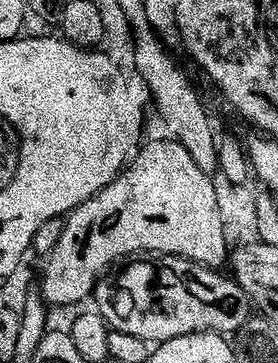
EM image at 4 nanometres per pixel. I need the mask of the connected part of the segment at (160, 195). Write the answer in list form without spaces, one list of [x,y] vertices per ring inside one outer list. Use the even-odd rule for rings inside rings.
[[[175,139],[167,140],[168,141],[152,141],[144,150],[141,148],[139,152],[135,154],[134,160],[131,164],[125,168],[124,172],[121,173],[119,177],[114,179],[114,183],[107,185],[101,193],[94,195],[86,203],[82,203],[77,209],[75,209],[75,211],[68,214],[64,221],[62,239],[58,239],[58,247],[54,247],[54,251],[49,253],[46,258],[46,264],[48,264],[48,266],[44,269],[44,290],[42,290],[42,296],[49,306],[80,305],[87,299],[87,297],[89,300],[89,298],[95,294],[96,285],[99,283],[101,277],[108,273],[109,270],[117,264],[118,259],[127,258],[129,255],[163,255],[166,257],[181,257],[187,261],[193,261],[199,265],[204,265],[207,269],[215,270],[219,270],[221,267],[229,264],[230,244],[222,231],[222,212],[218,209],[216,182],[211,176],[209,176],[209,174],[202,171],[202,167],[198,167],[198,163],[194,163],[194,159],[190,159],[190,151],[186,151],[186,147],[182,147],[179,141]]]

